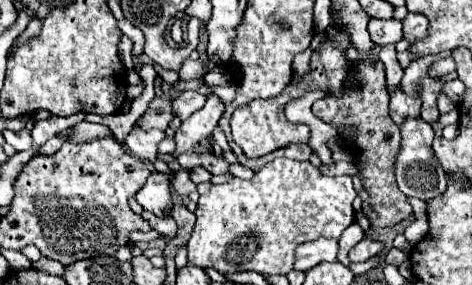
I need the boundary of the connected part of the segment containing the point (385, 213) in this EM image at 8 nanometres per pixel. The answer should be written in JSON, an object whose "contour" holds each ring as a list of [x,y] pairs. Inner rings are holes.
{"contour":[[[363,60],[361,64],[357,64],[357,74],[355,78],[359,80],[357,84],[349,84],[349,88],[345,90],[343,96],[327,96],[327,98],[321,98],[313,104],[313,114],[317,118],[321,118],[323,122],[329,122],[331,126],[341,126],[341,124],[353,124],[357,128],[357,134],[353,138],[353,144],[347,146],[343,144],[345,148],[349,148],[359,160],[359,170],[361,170],[361,180],[369,192],[369,200],[363,202],[363,212],[365,216],[373,222],[373,226],[393,226],[397,222],[401,222],[403,218],[407,218],[409,214],[412,214],[412,206],[407,202],[407,196],[401,194],[397,182],[395,182],[395,162],[397,162],[397,150],[401,150],[401,134],[399,134],[399,128],[397,124],[389,118],[389,92],[387,92],[387,84],[385,84],[385,66],[381,62],[371,62],[371,60]]]}

